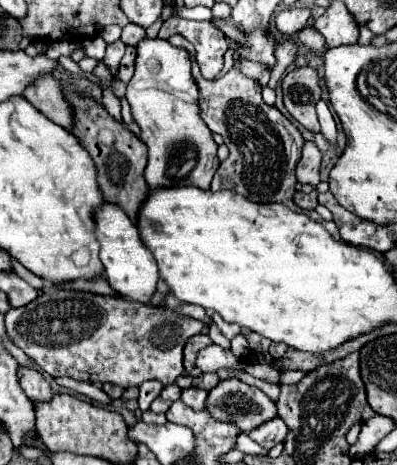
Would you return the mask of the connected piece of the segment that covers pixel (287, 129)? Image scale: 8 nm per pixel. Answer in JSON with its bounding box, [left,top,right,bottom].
[169,33,303,211]

